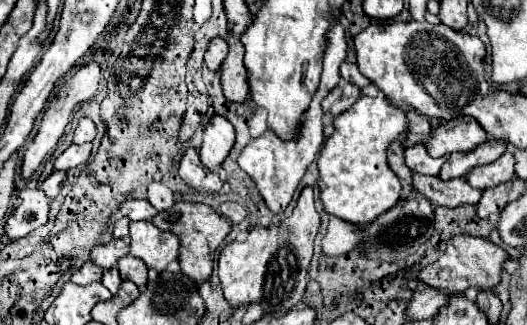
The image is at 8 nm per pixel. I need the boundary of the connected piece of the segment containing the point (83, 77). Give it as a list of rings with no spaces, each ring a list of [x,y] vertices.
[[[89,62],[89,64],[83,66],[77,74],[73,74],[73,76],[63,84],[63,88],[53,96],[51,104],[47,104],[47,108],[45,108],[45,112],[43,112],[43,118],[41,118],[41,124],[39,124],[39,130],[37,130],[35,138],[27,144],[25,154],[23,154],[23,166],[21,166],[21,176],[23,176],[23,180],[31,178],[31,174],[39,168],[39,164],[45,160],[45,156],[55,150],[59,138],[61,138],[63,132],[65,132],[65,126],[67,126],[67,122],[69,122],[71,112],[75,110],[75,106],[77,106],[79,102],[85,102],[85,100],[89,100],[89,98],[95,94],[97,86],[99,86],[99,78],[101,78],[101,68],[99,68],[99,64],[97,64],[97,62]]]

